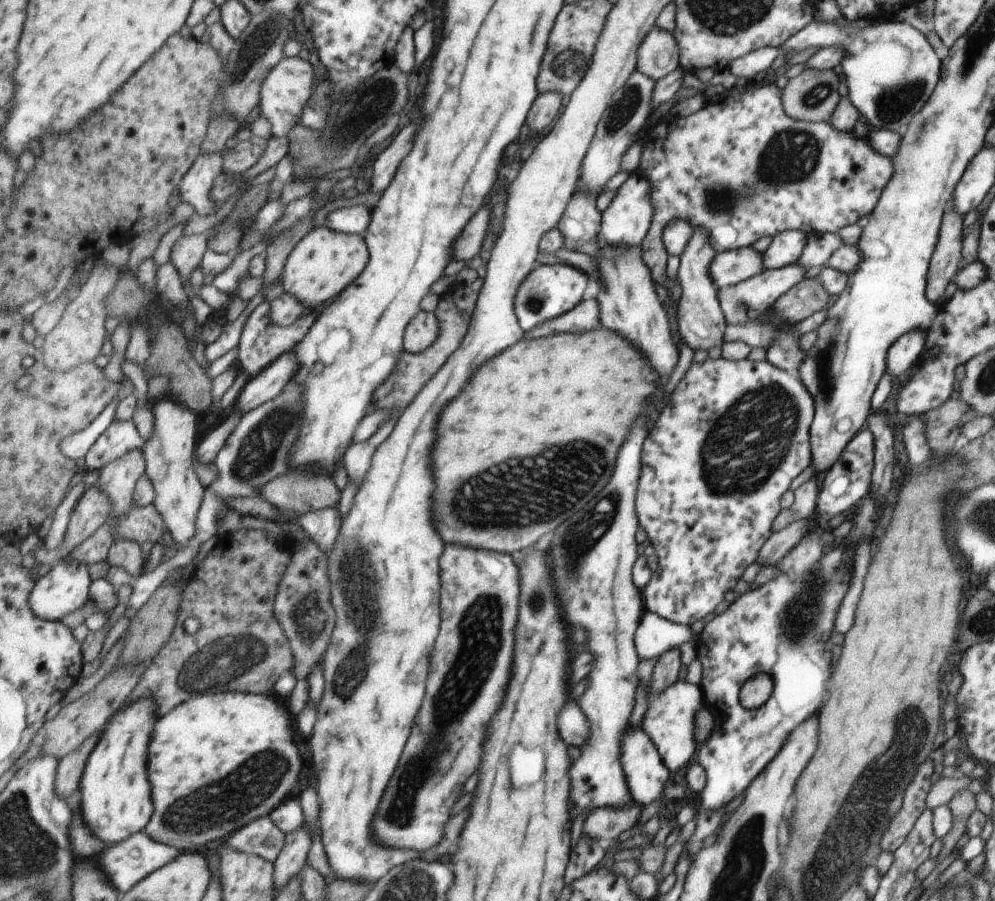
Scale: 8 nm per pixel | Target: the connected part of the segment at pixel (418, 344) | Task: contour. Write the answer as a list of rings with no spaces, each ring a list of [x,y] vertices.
[[[425,312],[419,314],[419,318],[411,320],[411,326],[407,326],[407,334],[405,334],[405,348],[413,354],[426,351],[440,335],[440,320],[433,312]]]

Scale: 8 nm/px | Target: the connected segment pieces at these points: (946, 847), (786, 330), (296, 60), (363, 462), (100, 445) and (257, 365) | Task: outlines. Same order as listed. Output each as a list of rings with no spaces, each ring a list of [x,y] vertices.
[[[968,789],[956,792],[946,804],[952,814],[951,830],[942,838],[942,849],[939,858],[949,856],[955,842],[965,833],[965,826],[969,815],[976,810],[975,797]]]
[[[769,305],[758,316],[758,320],[759,322],[755,323],[767,322],[776,329],[776,337],[764,346],[764,360],[779,370],[796,374],[798,366],[802,364],[802,360],[805,358],[805,352],[799,349],[797,345],[800,336],[790,329],[793,324],[784,323],[779,317],[776,317],[772,305]]]
[[[285,57],[269,74],[261,91],[261,115],[272,122],[273,136],[289,137],[291,130],[299,124],[299,118],[313,96],[313,84],[318,82],[315,68],[308,60],[300,57]]]
[[[397,418],[382,424],[366,441],[351,445],[345,451],[343,462],[346,475],[355,483],[358,490],[362,486],[362,476],[364,478],[370,469],[370,460],[373,457],[375,448],[386,439],[396,420]]]
[[[133,420],[112,421],[111,426],[103,432],[86,454],[84,471],[101,471],[107,464],[133,449],[144,452],[145,443],[146,440],[141,436]]]
[[[262,300],[249,315],[248,321],[245,323],[243,334],[239,344],[237,354],[237,363],[242,370],[255,378],[261,374],[272,362],[275,362],[281,354],[289,352],[291,348],[295,348],[295,344],[299,340],[303,340],[303,336],[307,336],[307,332],[311,330],[311,326],[317,322],[321,312],[311,312],[311,314],[303,315],[294,325],[282,327],[276,325],[272,319],[272,302],[269,300]]]

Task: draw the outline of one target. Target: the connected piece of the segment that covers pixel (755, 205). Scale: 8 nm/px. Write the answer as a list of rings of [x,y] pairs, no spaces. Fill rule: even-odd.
[[[758,80],[751,83],[747,83],[744,86],[738,88],[734,94],[725,94],[716,103],[706,103],[696,112],[685,116],[666,116],[656,123],[647,126],[646,132],[651,134],[662,133],[667,137],[667,148],[664,148],[664,144],[655,144],[653,150],[654,160],[657,161],[661,168],[658,169],[658,176],[653,178],[653,184],[651,184],[651,206],[654,206],[654,218],[651,221],[651,226],[647,229],[647,234],[640,245],[640,251],[643,261],[647,264],[650,270],[651,278],[654,284],[661,284],[666,292],[670,295],[672,300],[671,308],[676,311],[678,308],[678,300],[680,299],[681,287],[677,279],[665,279],[663,274],[663,244],[662,244],[662,230],[671,221],[675,220],[688,220],[693,229],[703,229],[707,235],[710,245],[713,247],[716,253],[723,252],[723,250],[735,250],[735,248],[748,247],[753,244],[755,240],[761,238],[761,236],[770,236],[773,238],[776,234],[782,233],[786,230],[800,230],[804,231],[807,236],[812,234],[823,233],[836,233],[839,228],[847,226],[848,224],[855,224],[861,216],[867,216],[874,210],[874,206],[877,205],[878,198],[881,197],[882,190],[887,184],[887,180],[891,178],[893,170],[891,170],[891,160],[885,158],[883,154],[876,153],[871,148],[868,142],[867,134],[862,137],[856,137],[853,132],[839,132],[830,125],[829,121],[798,121],[791,118],[790,115],[783,110],[782,107],[782,90],[773,83],[765,83],[764,85],[758,85]]]

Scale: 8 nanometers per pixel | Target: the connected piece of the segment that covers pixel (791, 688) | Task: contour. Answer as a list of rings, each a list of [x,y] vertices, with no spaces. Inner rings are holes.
[[[862,430],[854,434],[853,440],[845,446],[842,456],[837,462],[819,479],[819,490],[816,496],[816,516],[812,519],[810,531],[775,564],[778,573],[765,584],[758,585],[757,589],[739,592],[737,598],[723,611],[704,624],[705,630],[697,638],[696,645],[698,655],[695,658],[700,664],[702,673],[699,684],[702,686],[706,697],[704,704],[713,716],[713,728],[710,735],[699,747],[695,763],[699,763],[704,770],[706,781],[698,794],[701,802],[699,810],[721,810],[730,800],[741,795],[750,786],[763,766],[769,764],[769,760],[779,752],[783,740],[787,734],[803,722],[809,714],[817,710],[821,700],[825,698],[825,682],[829,678],[827,666],[829,666],[829,648],[827,648],[827,636],[833,628],[833,616],[839,608],[839,602],[847,590],[847,564],[841,556],[841,544],[833,539],[832,530],[824,530],[826,522],[835,514],[847,510],[859,500],[867,497],[871,488],[871,474],[874,470],[874,435],[871,430]],[[833,541],[833,551],[823,554],[821,548],[824,544]],[[753,670],[765,670],[773,672],[775,676],[775,700],[771,700],[769,708],[763,710],[763,716],[775,724],[781,718],[781,726],[765,726],[761,724],[761,707],[755,710],[742,708],[738,701],[738,692],[741,685],[748,679],[747,676]]]

